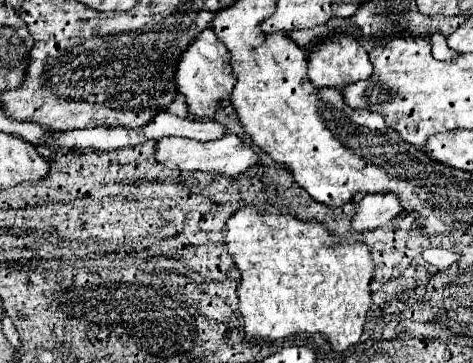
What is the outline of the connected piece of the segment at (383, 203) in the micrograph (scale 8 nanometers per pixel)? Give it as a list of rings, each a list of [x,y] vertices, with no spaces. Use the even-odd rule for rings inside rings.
[[[364,195],[352,215],[352,229],[358,233],[374,231],[402,213],[402,205],[394,195]]]

